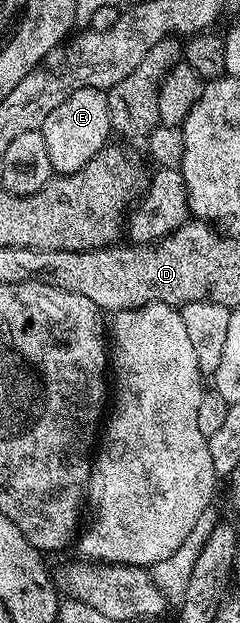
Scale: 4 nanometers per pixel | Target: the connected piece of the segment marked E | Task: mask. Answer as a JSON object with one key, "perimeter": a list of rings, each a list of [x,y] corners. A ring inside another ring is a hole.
{"perimeter":[[[78,88],[68,98],[64,98],[48,114],[44,125],[44,135],[48,148],[48,158],[54,172],[65,174],[80,170],[100,149],[107,147],[109,136],[112,136],[108,118],[106,92],[101,88]]]}

